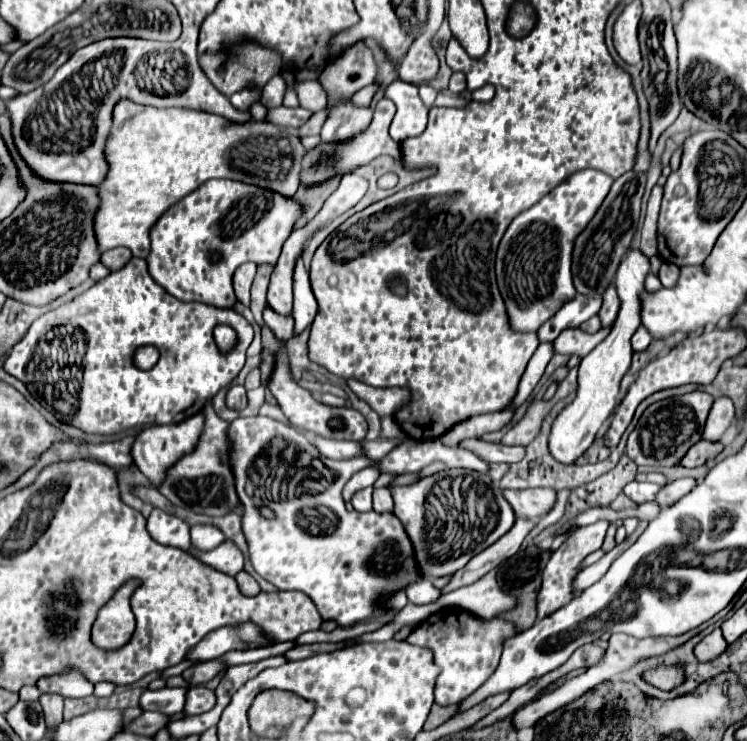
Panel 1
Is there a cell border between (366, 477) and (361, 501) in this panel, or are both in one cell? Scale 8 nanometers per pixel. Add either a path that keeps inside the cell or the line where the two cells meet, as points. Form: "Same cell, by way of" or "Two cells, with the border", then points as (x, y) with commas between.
Two cells, with the border (351, 501), (352, 497), (355, 495), (355, 492), (358, 492), (363, 488), (373, 487)

